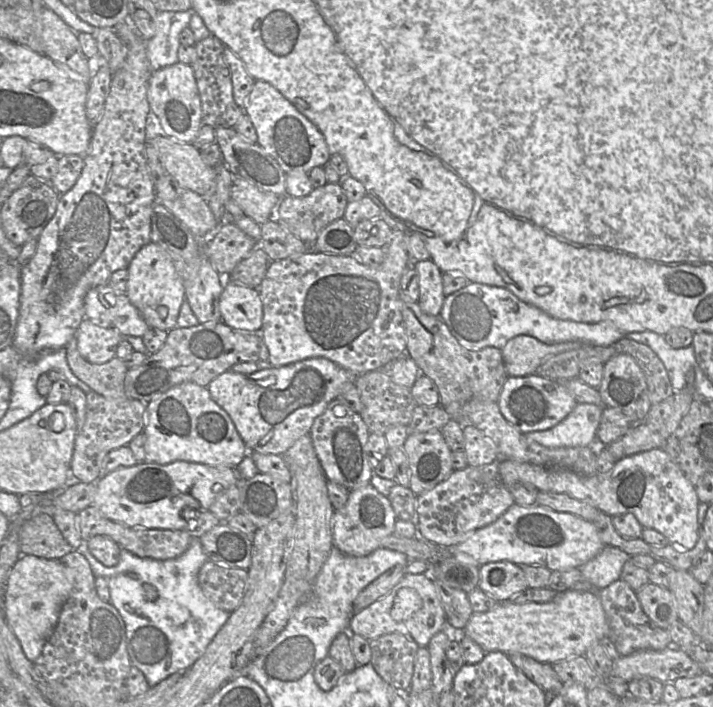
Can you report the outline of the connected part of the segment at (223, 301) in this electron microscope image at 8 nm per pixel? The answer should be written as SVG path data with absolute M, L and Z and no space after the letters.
M224 282L220 295L221 321L237 331L259 332L262 327L262 301L258 289Z

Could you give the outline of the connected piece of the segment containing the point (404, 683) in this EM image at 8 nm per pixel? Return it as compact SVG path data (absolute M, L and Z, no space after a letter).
M391 633L369 641L371 661L377 674L396 691L409 691L414 672L418 644L410 637L400 633Z

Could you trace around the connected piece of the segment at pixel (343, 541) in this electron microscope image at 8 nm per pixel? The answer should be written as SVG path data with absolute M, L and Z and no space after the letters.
M371 483L350 490L346 504L333 513L333 546L350 556L366 556L378 549L384 538L394 533L396 520L397 517L388 497L378 492Z

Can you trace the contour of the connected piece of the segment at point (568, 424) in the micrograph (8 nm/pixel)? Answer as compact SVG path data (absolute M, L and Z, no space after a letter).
M578 403L571 413L547 430L524 433L527 440L550 448L596 446L602 405Z

